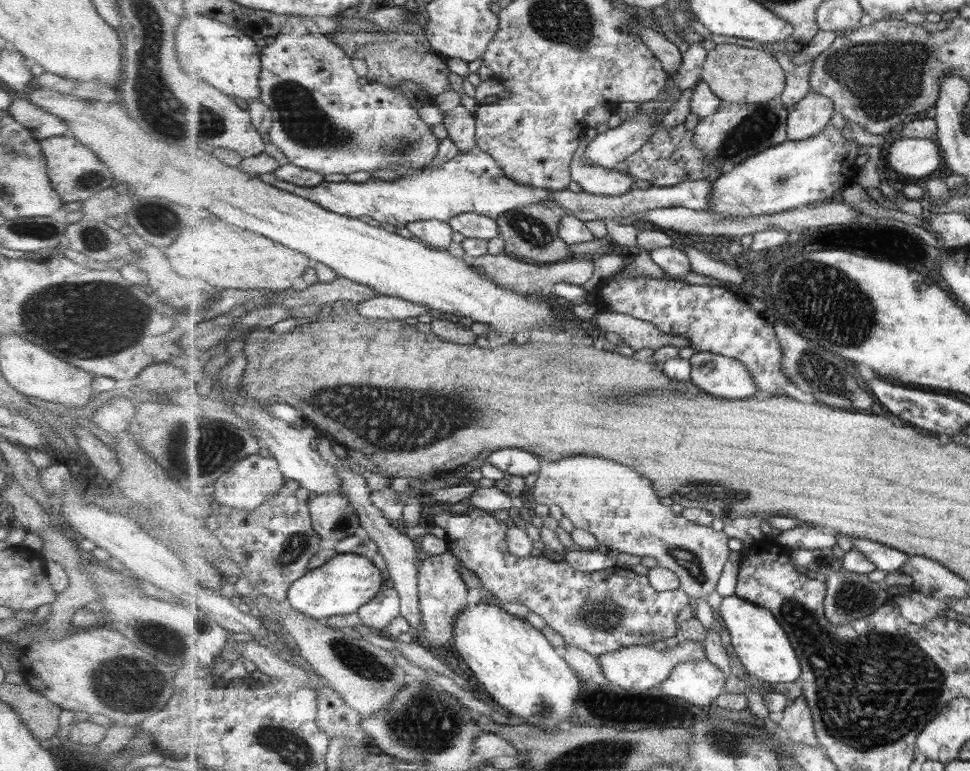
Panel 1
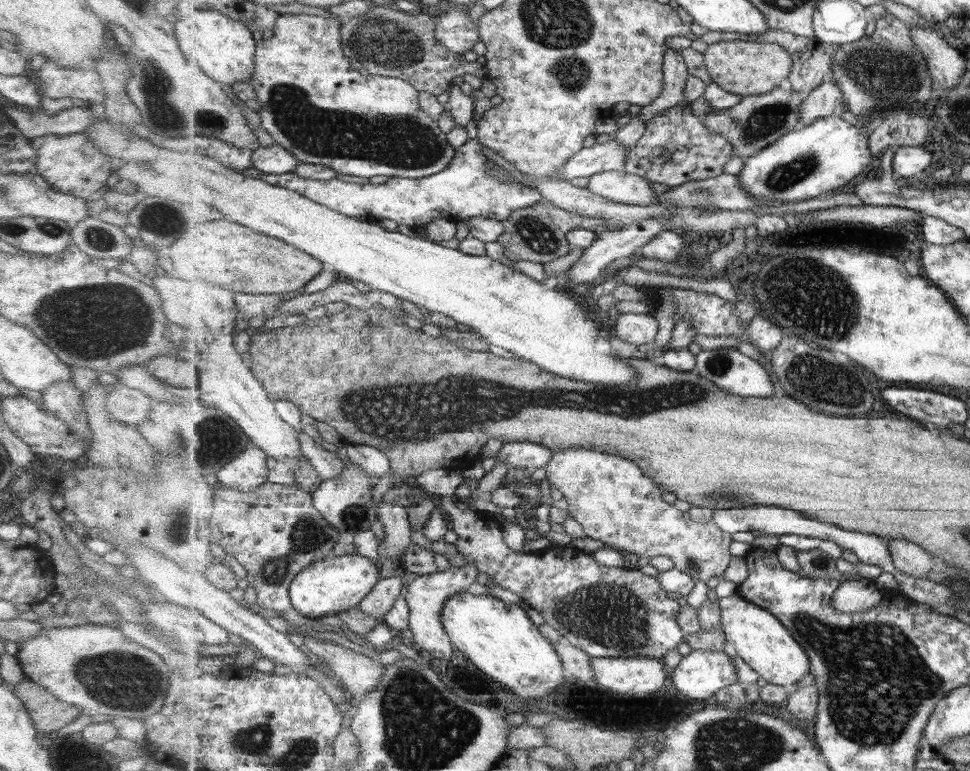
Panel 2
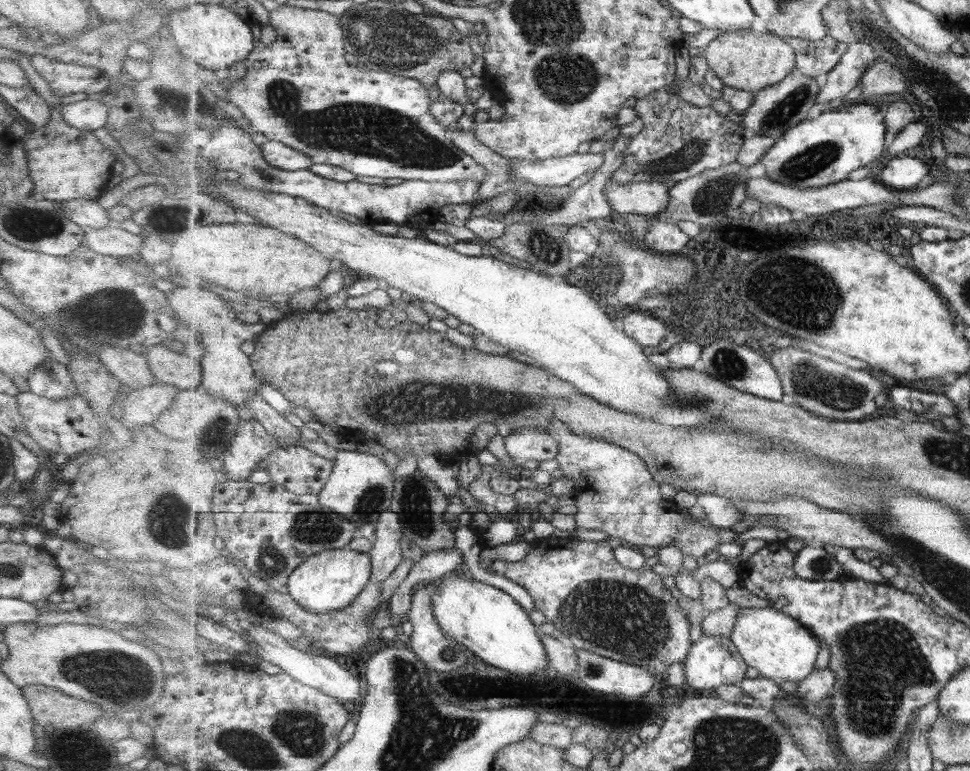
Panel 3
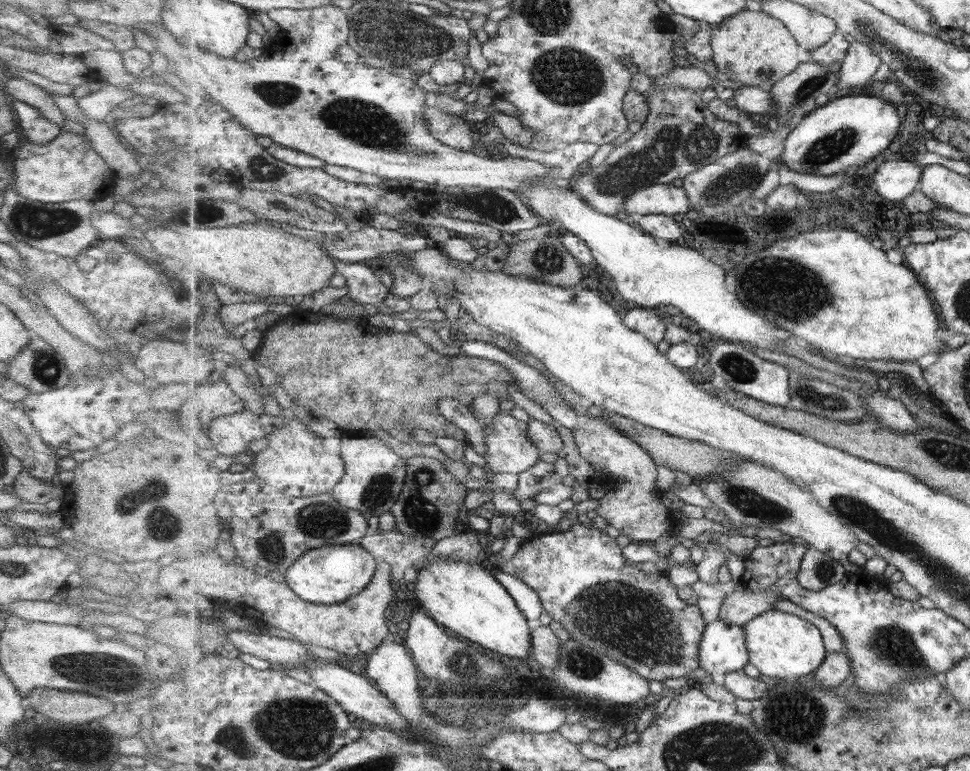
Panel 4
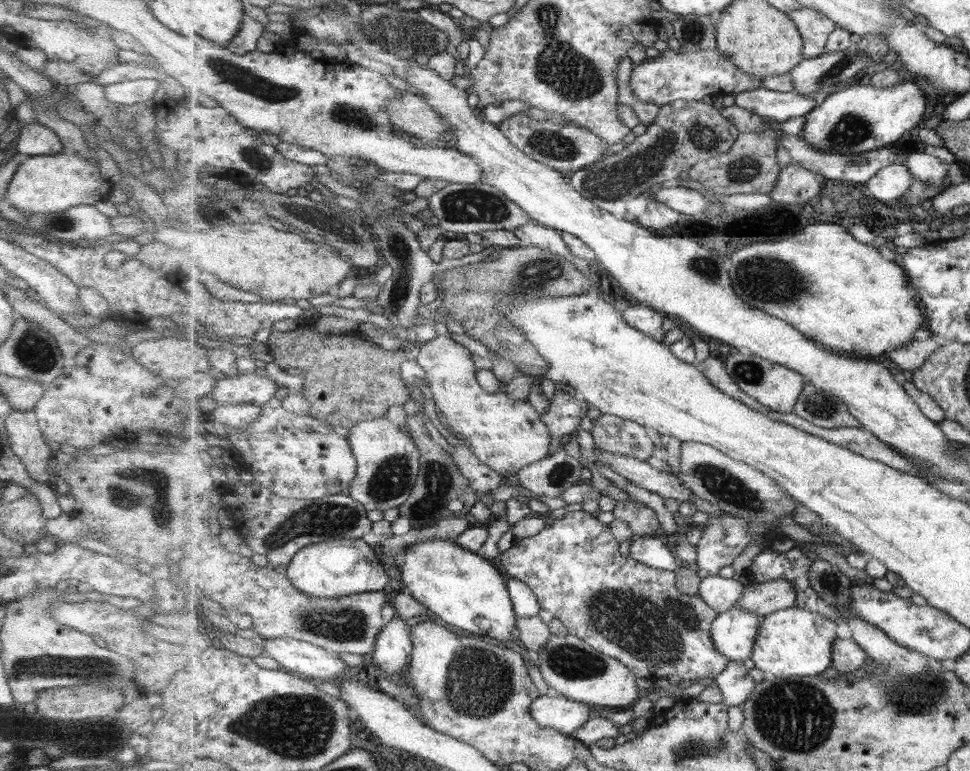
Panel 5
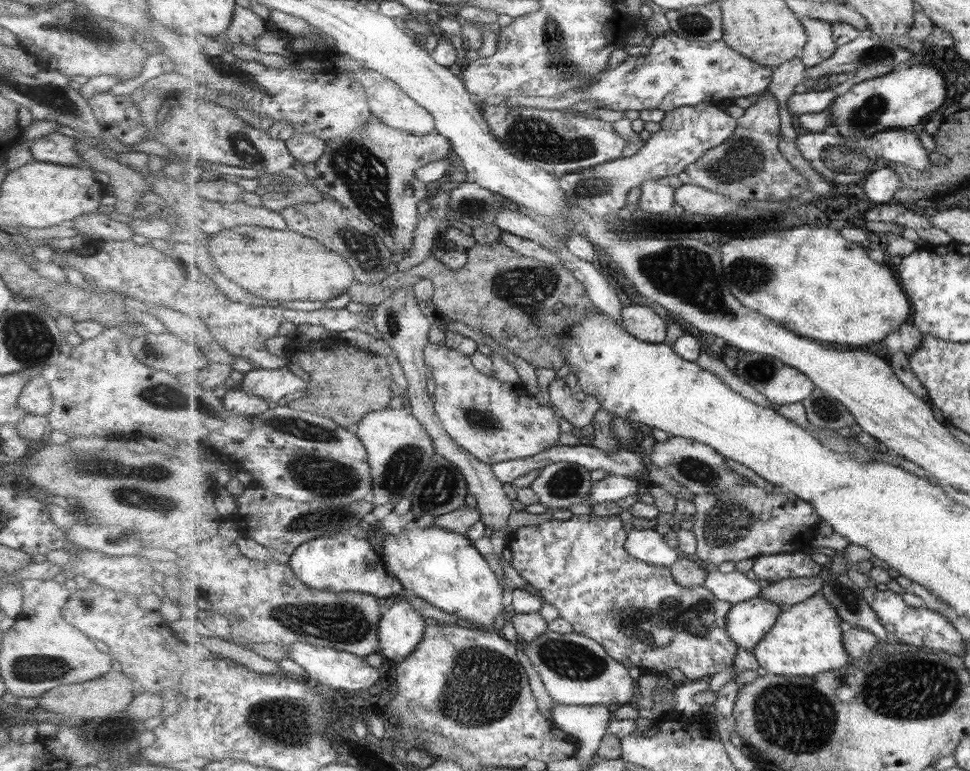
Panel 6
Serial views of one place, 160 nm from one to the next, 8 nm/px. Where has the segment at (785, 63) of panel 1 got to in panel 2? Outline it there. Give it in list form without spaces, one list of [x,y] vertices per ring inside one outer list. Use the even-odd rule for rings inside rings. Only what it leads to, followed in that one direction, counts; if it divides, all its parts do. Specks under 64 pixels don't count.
[[[771,27],[749,42],[780,44],[793,55],[794,63],[789,78],[792,90],[809,93],[823,85],[826,80],[834,78],[832,64],[836,50],[840,49],[839,44],[829,44],[821,42],[816,36],[807,38]]]

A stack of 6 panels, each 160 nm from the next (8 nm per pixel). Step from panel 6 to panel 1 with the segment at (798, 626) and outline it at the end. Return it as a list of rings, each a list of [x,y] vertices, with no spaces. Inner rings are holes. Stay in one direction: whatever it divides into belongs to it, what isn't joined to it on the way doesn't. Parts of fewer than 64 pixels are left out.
[[[724,597],[720,614],[730,630],[736,652],[750,674],[768,683],[796,682],[802,673],[800,657],[776,614],[768,608],[745,600],[744,597]]]

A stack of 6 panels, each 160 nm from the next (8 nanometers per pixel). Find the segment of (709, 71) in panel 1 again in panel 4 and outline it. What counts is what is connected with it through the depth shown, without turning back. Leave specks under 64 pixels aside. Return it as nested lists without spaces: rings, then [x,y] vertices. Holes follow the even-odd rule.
[[[762,9],[760,11],[744,10],[715,27],[717,31],[712,36],[713,61],[717,70],[724,73],[726,79],[738,82],[743,87],[759,87],[770,92],[777,82],[785,79],[800,67],[799,49],[801,45],[785,23],[769,16]]]

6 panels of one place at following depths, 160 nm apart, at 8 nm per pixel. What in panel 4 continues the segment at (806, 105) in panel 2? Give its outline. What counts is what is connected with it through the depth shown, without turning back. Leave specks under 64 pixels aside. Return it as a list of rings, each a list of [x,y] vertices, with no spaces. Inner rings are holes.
[[[859,41],[850,42],[847,56],[842,60],[837,88],[846,93],[869,84],[881,62],[882,58],[870,46]]]

